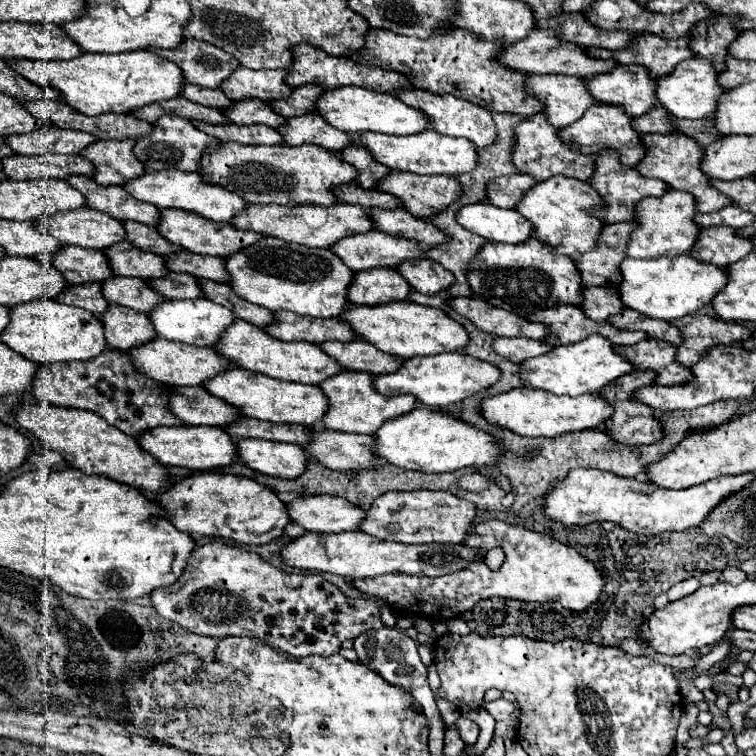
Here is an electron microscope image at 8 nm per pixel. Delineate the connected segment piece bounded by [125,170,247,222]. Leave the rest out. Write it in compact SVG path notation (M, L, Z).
M151 170L151 172L145 172L145 176L141 176L137 180L129 180L125 184L125 190L133 198L155 204L157 208L179 208L179 210L201 214L215 222L229 222L247 208L247 204L237 194L231 194L227 188L221 188L215 184L205 184L199 178L199 174L195 174L195 172L181 172L181 170L155 172L155 170Z

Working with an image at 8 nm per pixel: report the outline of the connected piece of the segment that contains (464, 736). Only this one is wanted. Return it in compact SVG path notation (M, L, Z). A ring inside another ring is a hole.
M459 716L459 720L457 720L457 728L459 728L461 740L463 740L467 746L471 746L471 744L477 742L477 738L479 738L479 728L477 728L475 722L471 722L471 720Z

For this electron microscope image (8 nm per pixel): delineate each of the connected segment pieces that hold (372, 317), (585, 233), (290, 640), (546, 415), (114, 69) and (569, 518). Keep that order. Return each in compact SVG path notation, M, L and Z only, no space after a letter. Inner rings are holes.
M411 300L389 302L383 306L351 306L347 312L341 314L341 318L353 326L359 338L365 338L379 350L389 352L393 356L401 356L405 360L413 356L465 350L471 340L469 332L457 320L449 318L443 310L421 306Z
M553 176L545 182L537 182L537 186L525 192L523 200L517 206L517 212L523 214L533 224L537 240L551 244L553 252L573 256L575 260L577 256L581 256L581 252L597 248L595 244L599 244L599 234L605 222L593 216L591 210L605 210L605 208L607 204L593 190L593 186L589 186L589 182L573 180L567 176Z
M213 540L195 548L187 562L183 576L167 590L155 590L151 594L153 606L163 618L169 618L183 628L211 638L221 636L257 636L273 648L279 648L295 658L303 656L333 656L339 652L341 642L355 638L365 630L381 626L381 600L373 598L349 598L331 582L313 572L285 572L255 552L247 552L237 546Z
M515 388L511 392L485 398L481 404L481 414L503 428L513 430L521 436L561 436L567 432L581 432L589 428L599 428L613 414L613 406L599 394L589 396L553 396L551 392L533 392L533 388Z
M147 50L127 54L85 52L73 60L9 60L9 64L27 80L51 90L59 90L71 108L85 112L87 116L99 116L105 112L131 114L133 110L147 104L177 98L183 92L185 84L185 80L181 80L181 68L177 68L177 64Z
M575 468L561 482L553 486L553 490L545 496L545 514L551 520L559 520L563 524L591 524L611 520L635 534L653 536L661 532L683 532L689 528L699 528L705 518L731 494L747 488L753 482L753 474L741 476L721 476L717 480L703 482L699 486L691 486L685 490L669 490L657 488L655 484L613 476L611 472L599 472L589 468Z

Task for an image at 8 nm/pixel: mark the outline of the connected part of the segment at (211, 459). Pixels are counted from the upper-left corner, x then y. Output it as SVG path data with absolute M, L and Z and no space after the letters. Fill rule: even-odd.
M159 426L137 438L143 450L153 454L161 464L181 466L187 470L225 468L237 460L237 442L217 426Z

